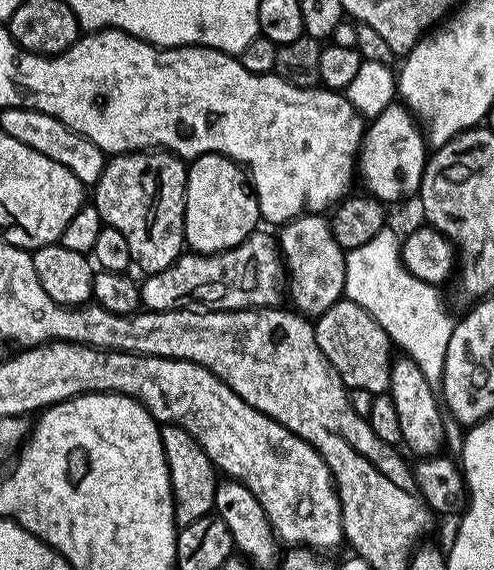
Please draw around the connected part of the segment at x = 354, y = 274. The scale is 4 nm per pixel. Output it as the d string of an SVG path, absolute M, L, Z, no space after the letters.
M386 227L362 243L362 247L354 247L344 254L346 259L346 283L344 297L358 303L362 311L366 311L386 331L393 346L403 356L418 363L422 375L426 375L426 383L435 390L440 389L446 367L446 347L450 347L450 335L454 317L448 314L444 301L440 298L441 290L430 283L422 283L422 279L414 279L410 271L402 263L400 254L401 234L395 233L392 227Z

